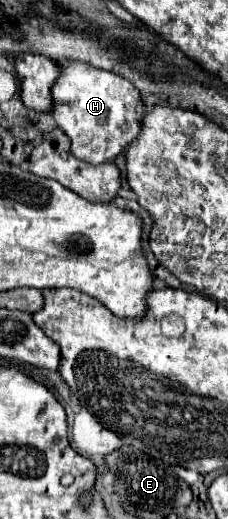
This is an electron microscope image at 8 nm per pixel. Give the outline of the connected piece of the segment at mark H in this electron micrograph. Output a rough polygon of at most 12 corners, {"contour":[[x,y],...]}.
{"contour":[[71,61],[53,85],[57,127],[99,165],[141,133],[125,77]]}

